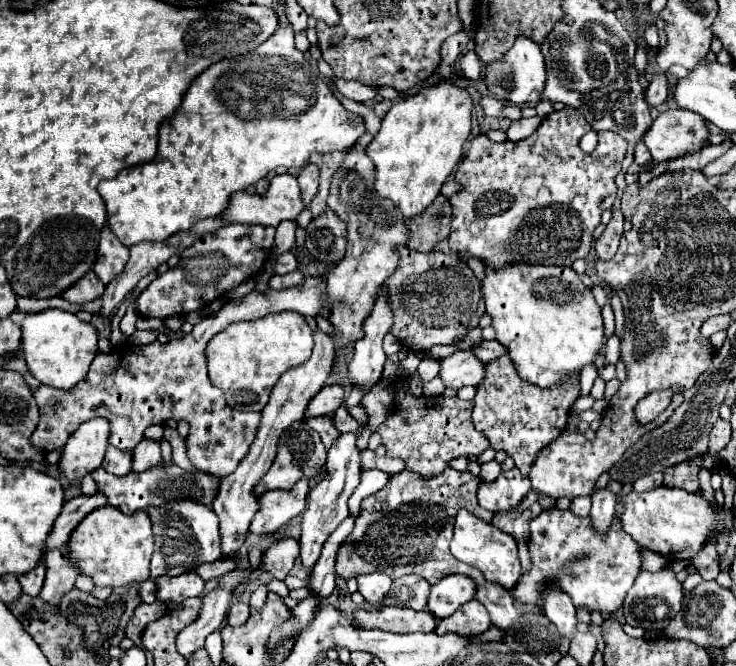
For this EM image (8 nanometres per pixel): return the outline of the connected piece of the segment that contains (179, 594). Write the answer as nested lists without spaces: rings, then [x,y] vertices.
[[[186,572],[180,576],[160,576],[158,600],[162,602],[184,602],[192,596],[200,596],[204,590],[204,580],[196,572]]]

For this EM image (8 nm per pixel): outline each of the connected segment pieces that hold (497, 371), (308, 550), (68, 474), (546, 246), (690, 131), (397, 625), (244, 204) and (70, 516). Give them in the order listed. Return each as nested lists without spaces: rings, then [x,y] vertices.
[[[508,356],[488,362],[484,370],[484,380],[476,386],[476,396],[472,400],[474,426],[488,438],[494,450],[504,450],[516,462],[516,468],[528,474],[538,452],[566,428],[568,412],[580,396],[580,374],[572,372],[566,382],[540,388],[520,378]]]
[[[346,432],[338,436],[338,440],[328,450],[328,460],[326,460],[328,476],[320,480],[308,494],[308,506],[302,518],[302,538],[300,538],[300,560],[308,572],[312,570],[312,564],[316,564],[326,538],[348,516],[348,498],[360,484],[360,450],[356,446],[356,440],[358,432]]]
[[[88,420],[84,422],[62,448],[58,470],[64,478],[82,480],[86,474],[92,474],[100,468],[104,452],[108,448],[108,422],[106,420]]]
[[[562,108],[562,110],[554,110],[550,112],[542,124],[538,126],[538,130],[528,136],[526,140],[520,140],[520,142],[492,142],[488,140],[484,134],[476,136],[472,142],[470,142],[470,148],[466,152],[466,156],[462,158],[462,162],[458,164],[456,172],[454,172],[454,182],[458,182],[462,186],[462,190],[458,194],[454,194],[450,198],[450,204],[452,204],[452,232],[450,232],[450,248],[456,250],[456,252],[470,252],[472,256],[480,258],[482,262],[486,262],[488,266],[504,266],[504,264],[512,264],[512,262],[528,262],[528,264],[548,264],[548,266],[572,266],[574,260],[578,258],[586,258],[590,248],[592,248],[592,232],[594,228],[600,224],[600,214],[604,210],[610,210],[616,202],[616,184],[614,184],[614,178],[616,174],[622,170],[622,160],[624,160],[624,154],[626,154],[626,146],[628,142],[622,138],[622,136],[616,136],[614,132],[598,132],[598,146],[592,154],[584,154],[580,150],[580,138],[590,130],[590,124],[584,120],[584,116],[580,116],[580,112],[576,112],[574,108]]]
[[[666,110],[654,120],[648,136],[644,136],[644,144],[657,165],[676,156],[700,152],[708,146],[708,136],[710,130],[704,118],[696,116],[696,112]]]
[[[386,606],[378,610],[354,610],[354,620],[358,628],[364,630],[384,630],[394,634],[408,634],[408,632],[434,632],[436,620],[430,612],[422,610],[416,612],[412,608],[396,608]]]
[[[278,174],[272,178],[270,188],[266,194],[248,194],[248,192],[236,192],[230,198],[228,208],[220,214],[220,220],[224,224],[262,224],[262,226],[278,226],[282,220],[296,220],[298,214],[304,210],[304,204],[300,200],[300,188],[296,182],[296,176],[292,174]]]
[[[98,492],[94,496],[78,496],[78,498],[72,498],[70,502],[66,502],[60,516],[54,522],[52,532],[48,534],[48,540],[44,542],[44,552],[62,548],[68,542],[70,532],[78,526],[78,522],[84,516],[88,516],[94,508],[100,508],[106,504],[108,504],[108,500],[104,500],[102,492]]]

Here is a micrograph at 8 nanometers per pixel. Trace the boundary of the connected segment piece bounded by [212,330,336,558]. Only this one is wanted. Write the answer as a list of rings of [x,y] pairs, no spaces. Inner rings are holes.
[[[322,330],[314,332],[314,352],[310,356],[308,362],[304,362],[300,368],[294,368],[292,372],[286,372],[280,378],[280,384],[276,384],[276,388],[272,390],[270,402],[264,406],[262,410],[262,424],[258,428],[256,440],[250,446],[250,452],[244,456],[244,460],[240,460],[238,468],[222,478],[220,482],[220,492],[218,498],[214,500],[214,514],[220,518],[220,538],[222,538],[222,558],[232,556],[234,552],[240,550],[240,546],[244,544],[246,536],[248,536],[248,526],[254,518],[254,514],[260,510],[258,504],[258,496],[254,494],[254,486],[256,482],[270,470],[274,458],[276,458],[276,450],[278,450],[278,440],[280,434],[294,422],[302,420],[306,414],[308,404],[312,402],[312,398],[322,390],[326,378],[332,374],[334,370],[334,362],[336,362],[336,352],[332,348],[332,338],[328,334],[324,334]]]

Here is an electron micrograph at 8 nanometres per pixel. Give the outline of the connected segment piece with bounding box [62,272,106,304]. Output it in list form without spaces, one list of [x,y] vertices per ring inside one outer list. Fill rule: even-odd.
[[[88,272],[88,276],[84,276],[84,280],[78,280],[72,288],[68,288],[68,292],[64,292],[64,300],[74,302],[74,304],[86,304],[92,300],[98,300],[104,292],[104,284],[96,278],[94,272]]]

